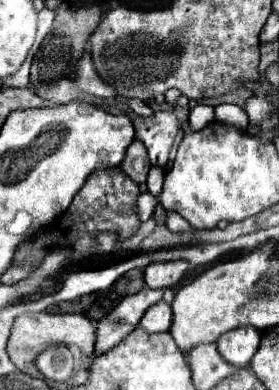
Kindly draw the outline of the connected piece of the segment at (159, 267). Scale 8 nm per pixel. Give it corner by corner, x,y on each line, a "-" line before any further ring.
185,260
177,262
153,262
145,268
145,284
149,288
171,288
175,286
187,270

